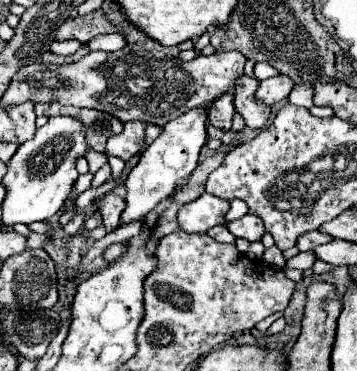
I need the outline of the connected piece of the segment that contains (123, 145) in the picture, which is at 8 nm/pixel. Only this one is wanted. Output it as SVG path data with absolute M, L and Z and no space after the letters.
M141 120L125 122L123 132L107 140L105 154L117 156L125 162L131 160L139 152L139 148L145 144L145 128L147 128L147 122L141 122Z

